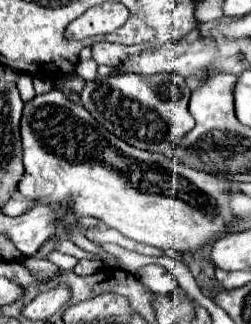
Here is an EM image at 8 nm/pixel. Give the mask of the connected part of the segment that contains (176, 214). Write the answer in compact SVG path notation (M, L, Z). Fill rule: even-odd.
M54 89L46 95L36 95L24 105L20 135L24 175L18 181L18 193L22 197L42 201L46 205L66 207L74 217L98 217L104 221L104 225L118 229L122 235L134 241L178 253L186 249L199 249L209 244L214 235L230 229L224 217L230 217L228 191L232 187L226 181L186 167L168 155L130 147L126 141L106 131L106 127L100 125L80 103L64 97L62 91Z

